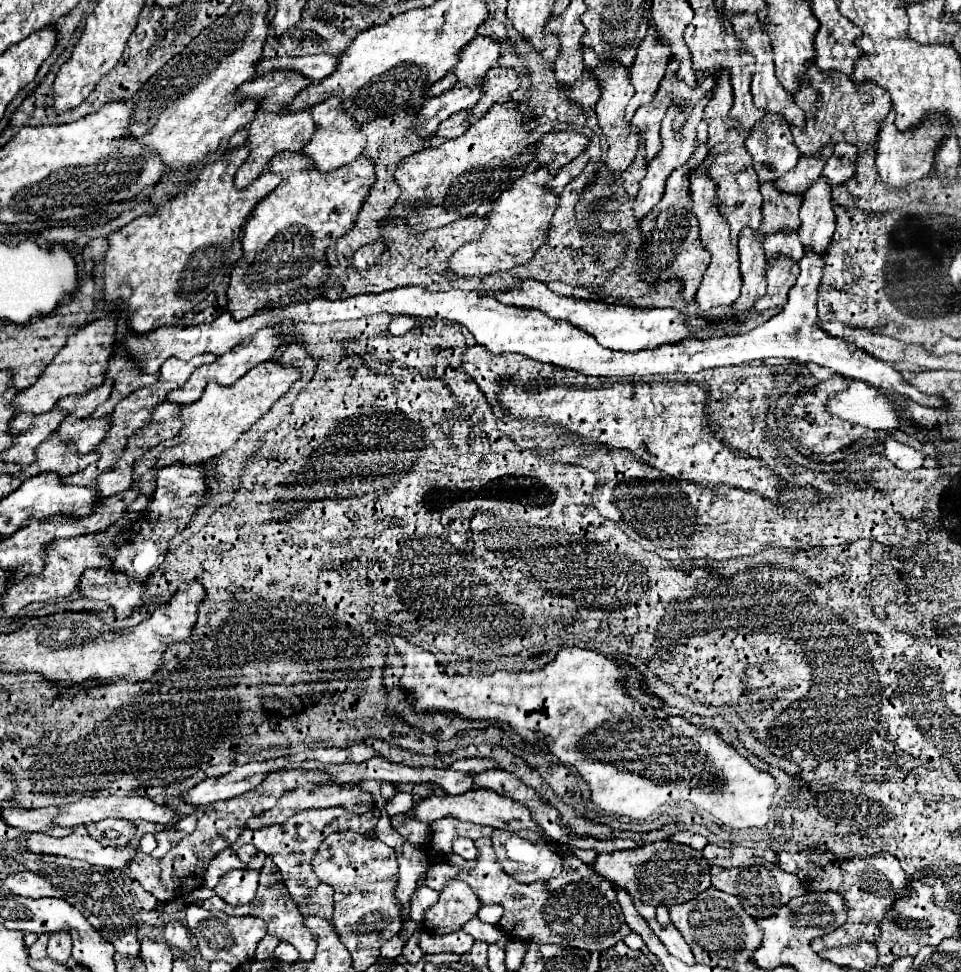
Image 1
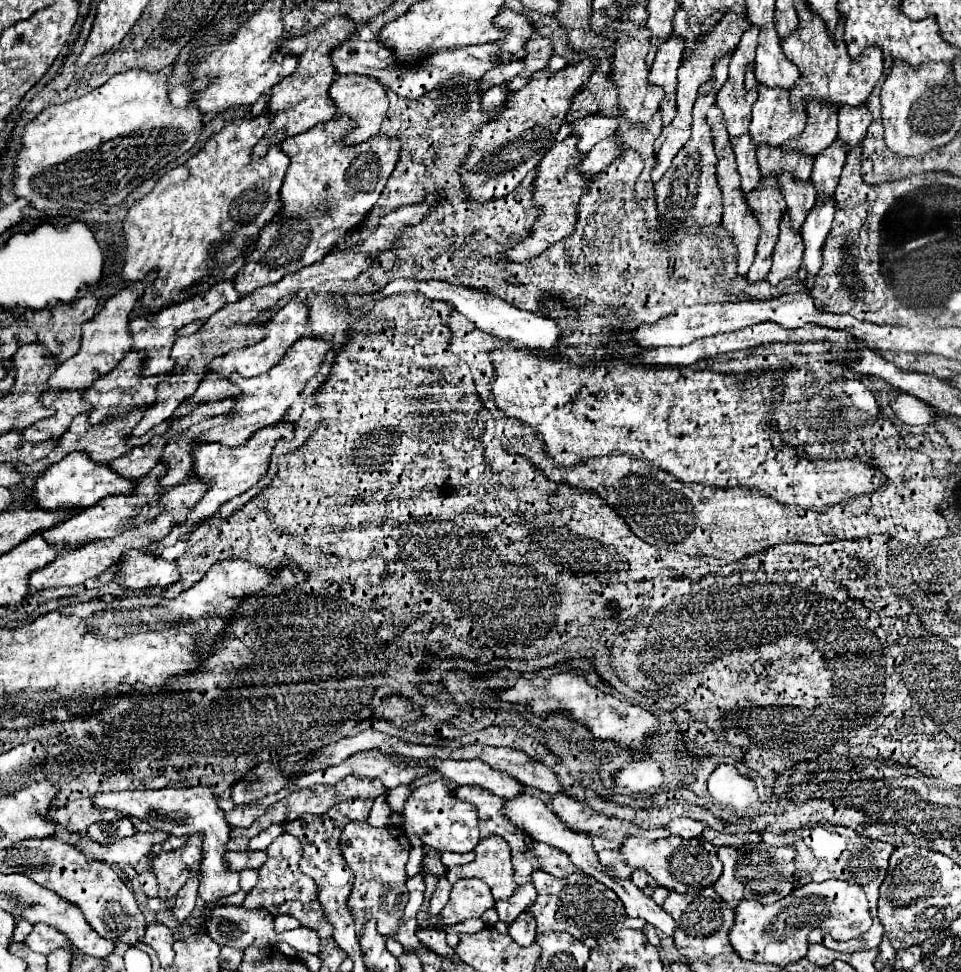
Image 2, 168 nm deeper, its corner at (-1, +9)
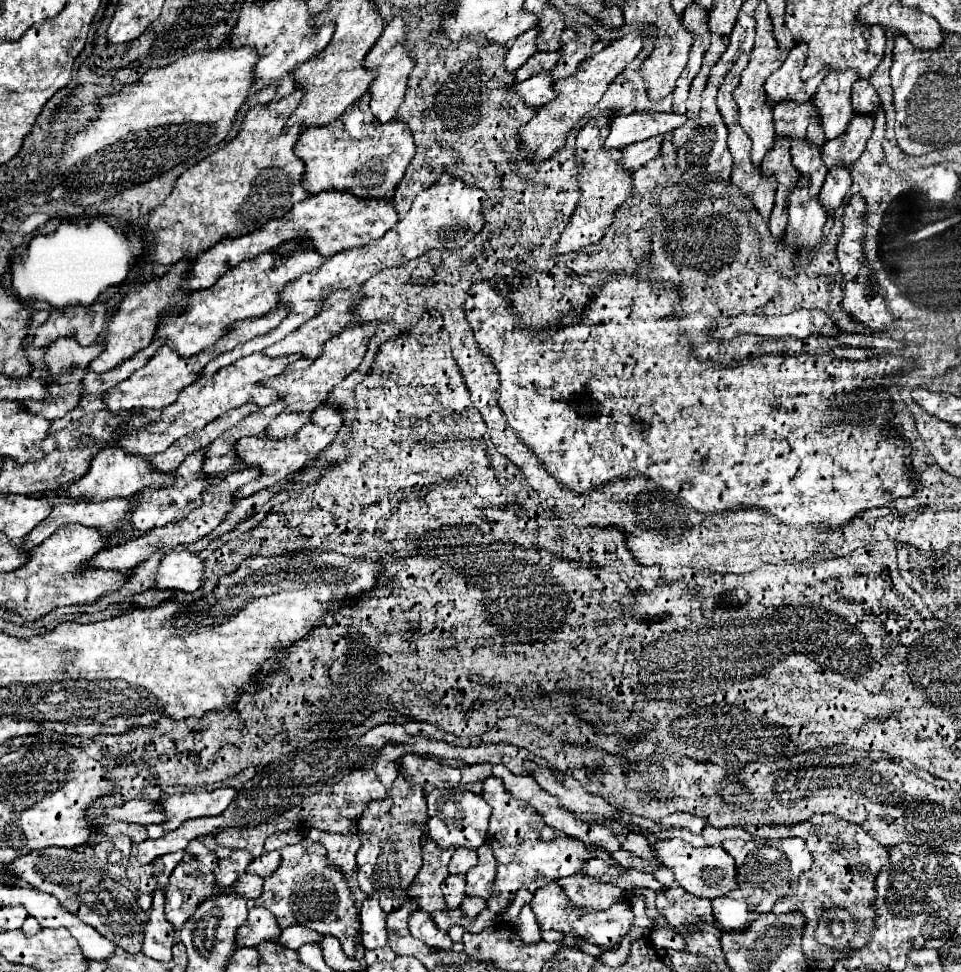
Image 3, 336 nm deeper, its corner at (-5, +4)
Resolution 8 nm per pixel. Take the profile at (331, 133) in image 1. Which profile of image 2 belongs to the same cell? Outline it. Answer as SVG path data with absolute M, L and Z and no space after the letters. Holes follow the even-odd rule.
M345 75L345 77L339 77L337 81L331 83L329 95L331 95L333 103L337 105L337 113L339 115L349 115L353 119L353 123L355 123L353 131L347 133L347 137L345 137L345 145L363 143L369 137L379 133L381 121L383 121L383 117L385 117L385 113L389 109L389 99L387 99L385 87L375 77L367 77L367 75L357 75L357 77Z

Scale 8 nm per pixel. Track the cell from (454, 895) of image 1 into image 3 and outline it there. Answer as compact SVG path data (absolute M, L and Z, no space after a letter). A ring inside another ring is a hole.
M465 896L459 910L463 912L463 916L467 920L475 920L483 910L487 910L487 900L485 898L477 898L477 896Z

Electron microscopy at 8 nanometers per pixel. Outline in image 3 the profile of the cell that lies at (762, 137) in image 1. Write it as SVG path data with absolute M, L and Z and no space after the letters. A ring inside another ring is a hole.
M795 46L789 52L787 60L783 62L783 66L779 70L775 70L771 74L771 78L765 82L765 96L767 96L767 102L771 106L777 106L783 100L795 102L795 104L805 104L817 92L821 80L827 74L817 74L817 76L813 76L813 78L803 82L799 72L803 68L805 54L807 54L805 46Z

